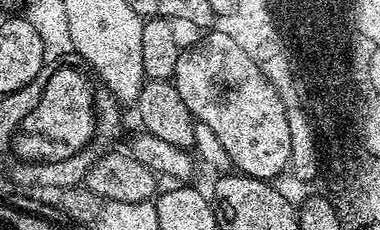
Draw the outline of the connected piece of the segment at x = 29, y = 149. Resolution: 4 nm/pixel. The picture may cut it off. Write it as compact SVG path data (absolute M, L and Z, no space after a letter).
M64 71L64 75L56 75L48 85L44 103L32 111L32 119L24 123L24 131L20 131L20 139L16 139L16 151L28 155L28 159L64 159L64 155L72 155L76 147L83 146L92 130L91 95L80 75Z

